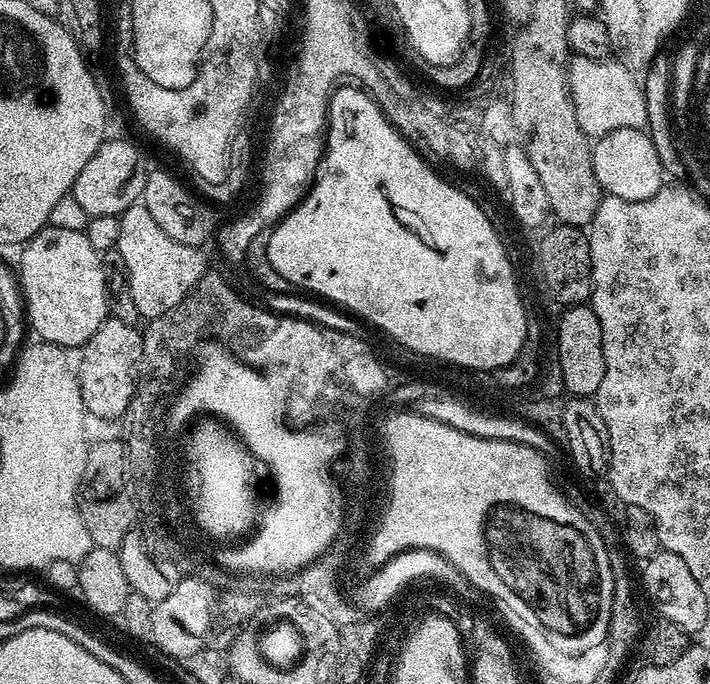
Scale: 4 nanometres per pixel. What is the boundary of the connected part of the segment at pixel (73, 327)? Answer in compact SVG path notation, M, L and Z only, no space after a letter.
M51 226L43 228L34 238L30 238L27 244L19 249L20 252L20 272L18 268L18 283L22 289L22 299L26 305L26 320L32 328L37 332L41 341L49 344L59 344L65 350L79 349L85 345L89 338L95 334L104 320L110 316L108 310L108 299L106 298L106 282L102 278L102 262L100 261L100 253L94 250L94 246L90 246L90 238L86 238L86 234L78 230L62 230L61 228L53 228Z

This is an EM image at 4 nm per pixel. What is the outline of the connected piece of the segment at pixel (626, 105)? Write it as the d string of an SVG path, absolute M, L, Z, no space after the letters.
M573 55L566 65L568 92L572 95L578 126L589 138L599 138L623 128L647 129L648 100L637 77L619 59L595 60Z

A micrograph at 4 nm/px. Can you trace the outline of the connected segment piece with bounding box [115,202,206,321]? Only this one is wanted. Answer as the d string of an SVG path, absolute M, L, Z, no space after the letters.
M137 202L127 208L125 212L121 212L119 215L120 225L118 226L118 242L116 243L115 251L122 254L122 262L126 262L126 274L130 278L130 294L134 297L134 306L138 306L138 314L145 321L158 318L160 314L165 314L166 311L171 310L186 298L186 294L190 294L190 290L194 290L194 286L200 279L203 278L206 271L206 265L204 265L204 252L201 249L194 246L182 246L182 242L174 242L174 238L170 238L170 234L166 234L159 228L158 222L154 222L153 216L150 215L150 210L146 210L143 203Z

